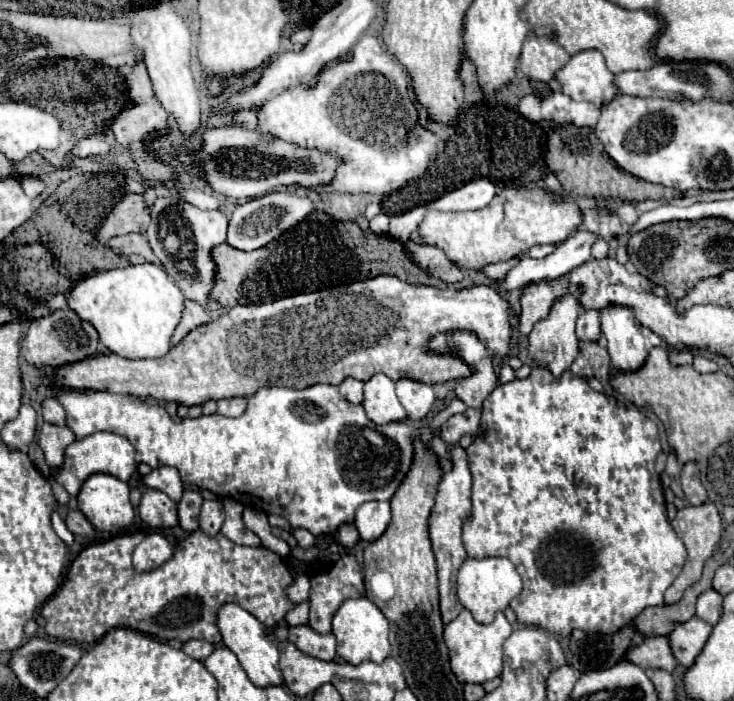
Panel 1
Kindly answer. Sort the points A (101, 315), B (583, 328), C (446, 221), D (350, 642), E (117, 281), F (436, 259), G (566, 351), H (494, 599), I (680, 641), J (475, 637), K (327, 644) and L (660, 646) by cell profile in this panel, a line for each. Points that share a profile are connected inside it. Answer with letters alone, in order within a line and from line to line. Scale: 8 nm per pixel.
A E
B
C
D
F
G
H
I
J
K
L

